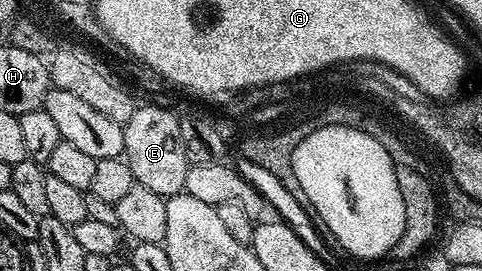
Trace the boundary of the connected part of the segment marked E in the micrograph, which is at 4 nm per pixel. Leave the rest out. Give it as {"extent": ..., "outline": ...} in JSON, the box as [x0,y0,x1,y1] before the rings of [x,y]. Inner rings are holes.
{"extent":[122,104,190,197],"outline":[[[139,104],[132,119],[122,126],[124,131],[124,156],[132,167],[135,182],[161,197],[175,197],[186,188],[190,161],[184,155],[184,142],[180,140],[180,122],[173,108],[162,105]]]}

